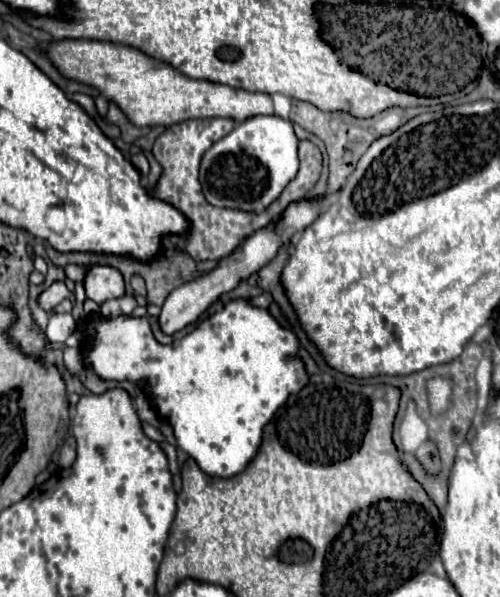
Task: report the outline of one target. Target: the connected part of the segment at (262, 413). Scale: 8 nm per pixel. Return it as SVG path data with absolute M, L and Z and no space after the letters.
M234 299L226 303L222 311L210 315L194 331L176 339L172 345L160 345L154 339L146 317L96 317L88 321L88 325L96 329L96 335L92 343L86 341L84 363L90 365L102 379L144 379L158 415L172 425L176 445L186 451L210 477L234 477L244 471L262 445L264 427L272 421L288 397L304 389L310 379L304 361L298 355L300 339L292 331L284 329L268 309L260 309L248 299Z

